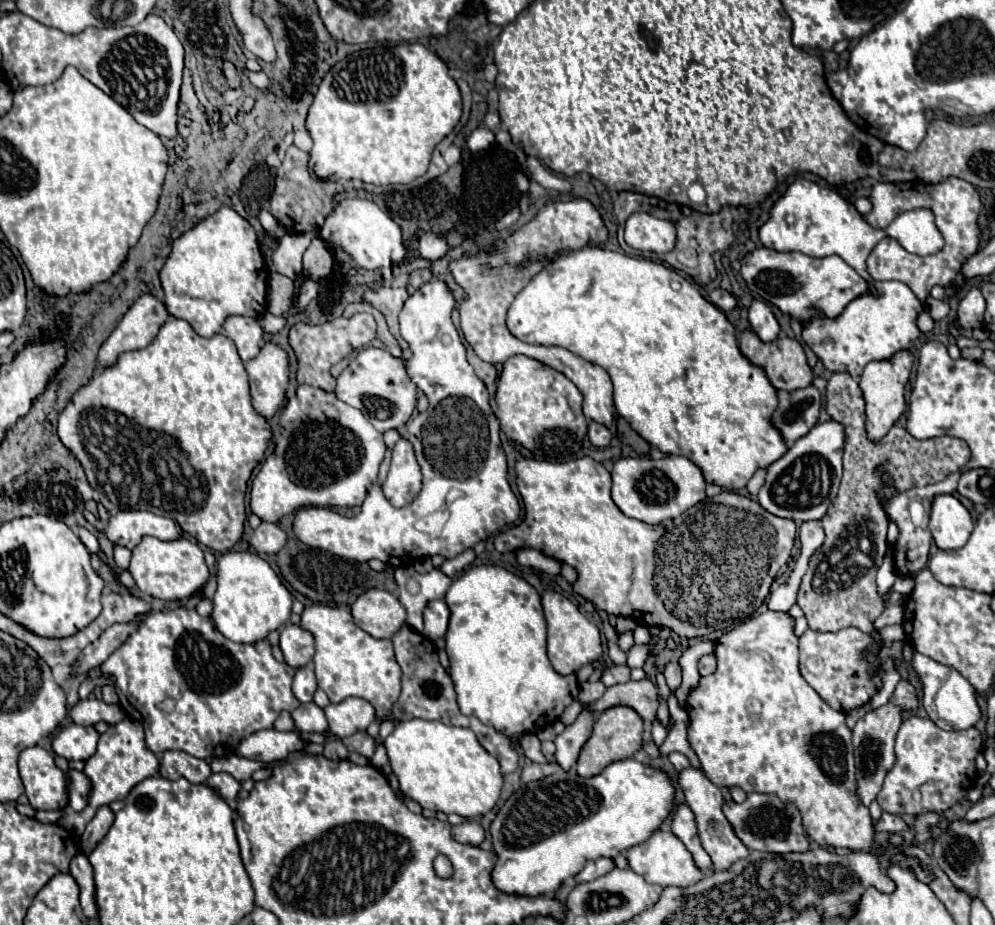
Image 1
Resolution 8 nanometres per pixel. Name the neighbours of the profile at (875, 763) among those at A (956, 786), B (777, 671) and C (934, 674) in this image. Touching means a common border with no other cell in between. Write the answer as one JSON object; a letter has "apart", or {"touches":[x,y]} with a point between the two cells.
{"A":{"touches":[894,752]},"B":{"touches":[854,771]},"C":{"touches":[919,698]}}

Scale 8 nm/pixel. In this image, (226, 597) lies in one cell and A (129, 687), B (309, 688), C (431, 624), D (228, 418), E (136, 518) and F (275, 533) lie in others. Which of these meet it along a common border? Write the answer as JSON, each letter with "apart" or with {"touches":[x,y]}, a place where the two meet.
{"A":{"touches":[231,639]},"B":"apart","C":"apart","D":{"touches":[228,551]},"E":"apart","F":{"touches":[259,554]}}

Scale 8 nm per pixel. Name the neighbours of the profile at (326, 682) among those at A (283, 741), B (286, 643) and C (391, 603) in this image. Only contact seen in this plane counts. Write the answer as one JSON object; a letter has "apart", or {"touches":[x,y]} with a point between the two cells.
{"A":"apart","B":{"touches":[313,639]},"C":{"touches":[363,629]}}

